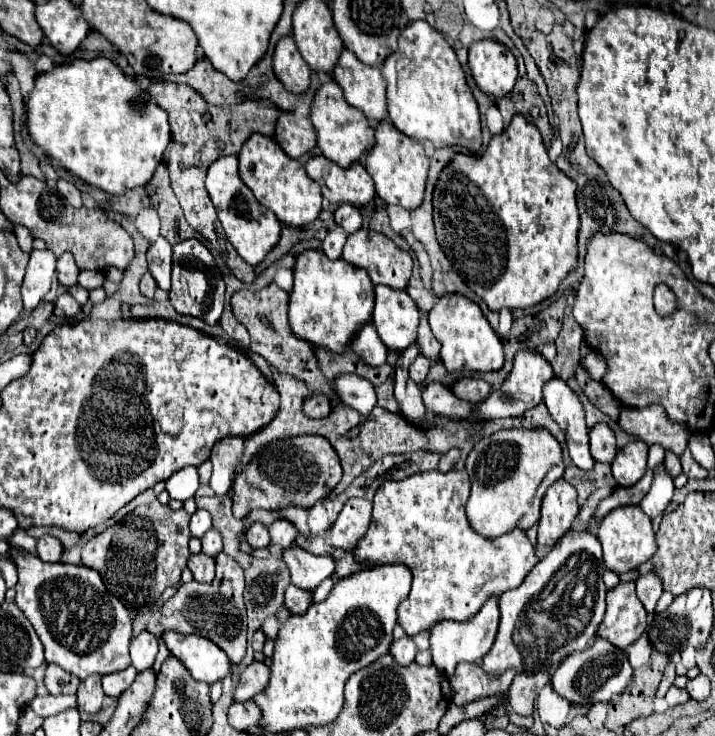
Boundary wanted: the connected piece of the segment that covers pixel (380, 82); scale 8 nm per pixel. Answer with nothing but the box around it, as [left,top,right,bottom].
[334,49,386,125]

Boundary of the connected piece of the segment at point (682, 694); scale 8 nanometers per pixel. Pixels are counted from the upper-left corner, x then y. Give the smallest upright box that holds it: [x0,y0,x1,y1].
[666,687,690,707]

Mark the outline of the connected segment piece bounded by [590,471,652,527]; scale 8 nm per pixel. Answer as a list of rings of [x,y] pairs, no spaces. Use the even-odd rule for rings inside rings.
[[[646,471],[646,475],[644,475],[636,485],[632,485],[632,487],[616,487],[616,489],[612,491],[612,495],[608,495],[606,499],[602,499],[602,501],[598,503],[598,507],[596,507],[596,511],[594,511],[594,517],[592,517],[590,527],[592,527],[594,523],[598,523],[606,513],[610,513],[610,511],[612,511],[612,509],[616,509],[616,507],[624,507],[624,505],[638,505],[638,503],[642,501],[642,497],[646,495],[646,491],[650,489],[650,481],[652,481],[652,473],[650,473],[650,471]]]

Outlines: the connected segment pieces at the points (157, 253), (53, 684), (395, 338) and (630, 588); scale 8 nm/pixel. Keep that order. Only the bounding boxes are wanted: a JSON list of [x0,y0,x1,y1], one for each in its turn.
[[148,237,172,291],[44,663,80,695],[372,285,420,353],[598,581,646,649]]

